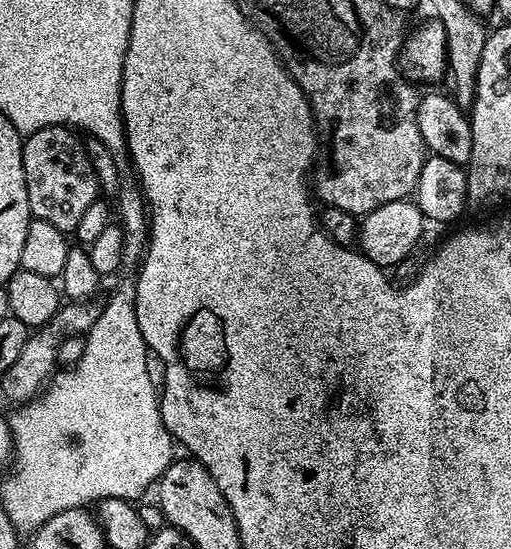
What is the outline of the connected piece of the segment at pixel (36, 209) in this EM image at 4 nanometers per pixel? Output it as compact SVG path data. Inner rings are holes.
M68 126L40 127L37 131L30 131L24 136L21 145L23 157L23 177L27 181L27 201L29 213L34 219L42 219L64 233L76 232L79 221L87 209L99 197L97 173L93 165L90 152L73 135Z

